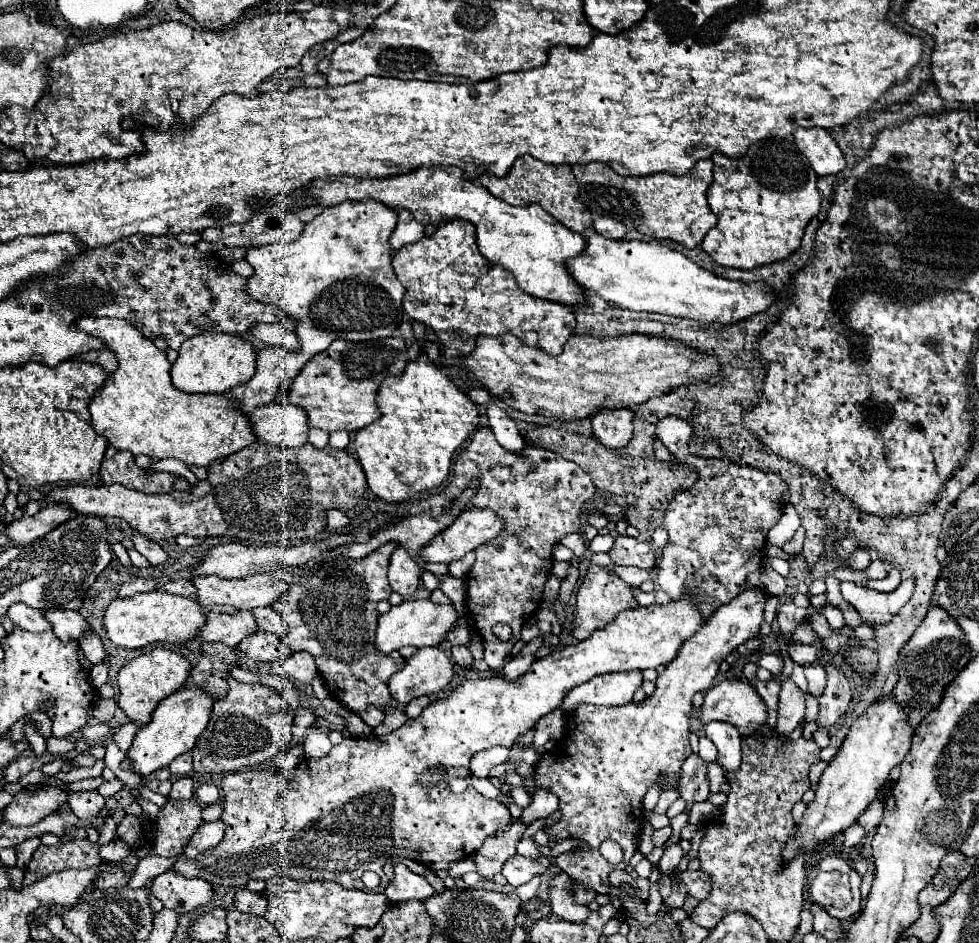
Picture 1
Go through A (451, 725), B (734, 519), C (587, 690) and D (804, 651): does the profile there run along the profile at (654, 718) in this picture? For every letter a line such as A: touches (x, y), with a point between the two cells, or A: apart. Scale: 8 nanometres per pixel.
A: touches (686, 641)
B: touches (734, 597)
C: touches (599, 705)
D: apart

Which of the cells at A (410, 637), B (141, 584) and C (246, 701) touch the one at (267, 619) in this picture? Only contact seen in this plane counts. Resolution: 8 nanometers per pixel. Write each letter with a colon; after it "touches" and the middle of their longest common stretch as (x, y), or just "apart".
A: apart
B: apart
C: apart

